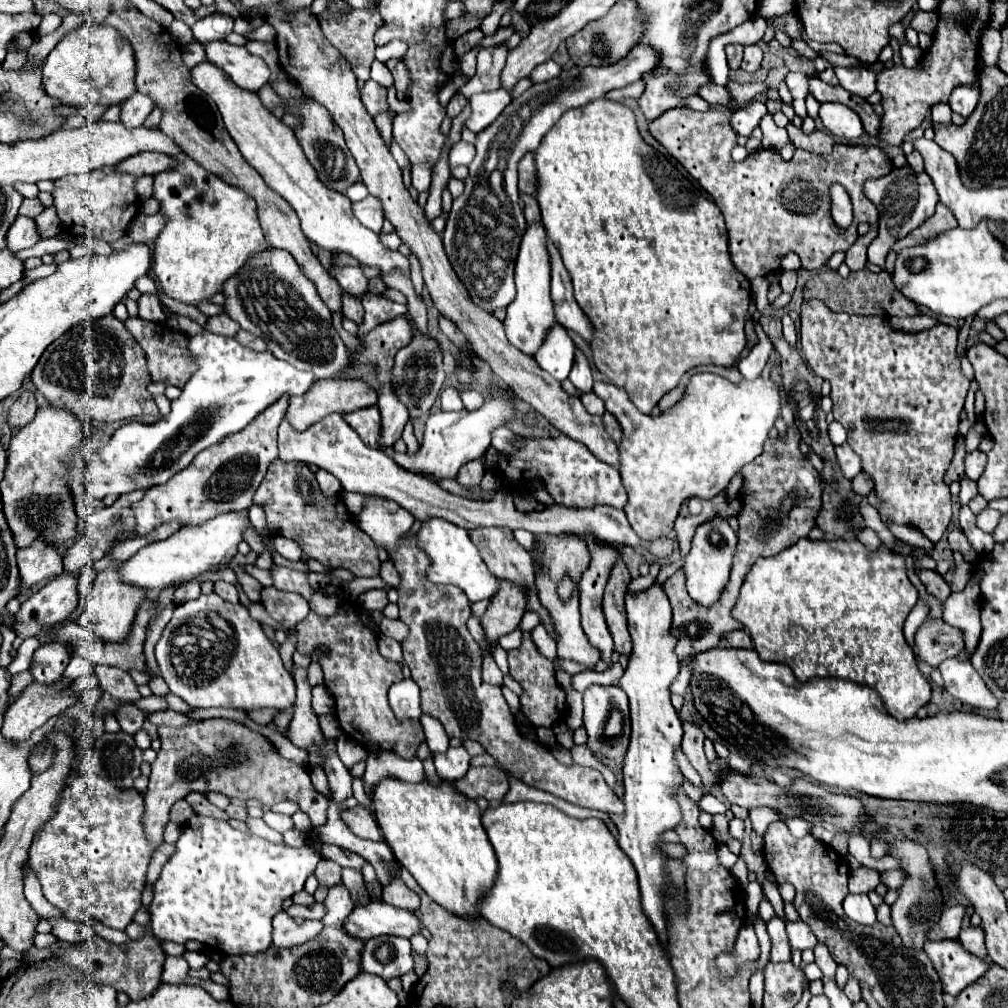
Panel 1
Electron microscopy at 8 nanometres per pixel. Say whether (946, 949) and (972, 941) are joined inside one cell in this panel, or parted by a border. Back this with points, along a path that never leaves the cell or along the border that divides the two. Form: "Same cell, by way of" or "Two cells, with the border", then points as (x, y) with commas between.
Two cells, with the border (958, 939), (960, 941), (960, 944), (971, 955), (974, 955), (977, 959), (980, 960), (988, 960)

